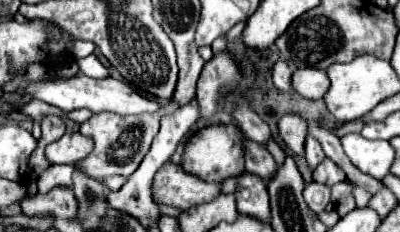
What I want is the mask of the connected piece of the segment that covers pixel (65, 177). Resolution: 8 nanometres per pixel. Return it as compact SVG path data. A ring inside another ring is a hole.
M50 165L37 180L38 192L45 194L57 185L72 184L74 168L71 165Z

